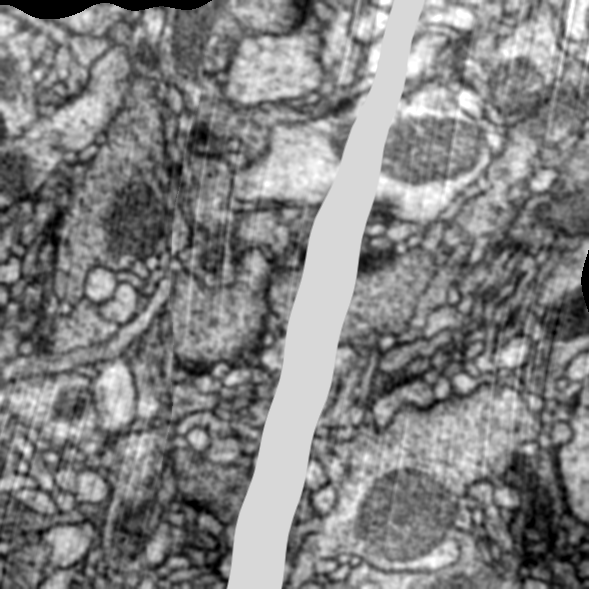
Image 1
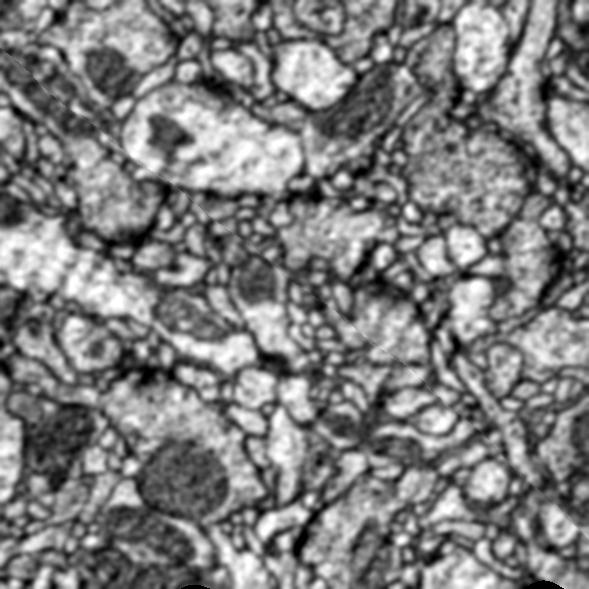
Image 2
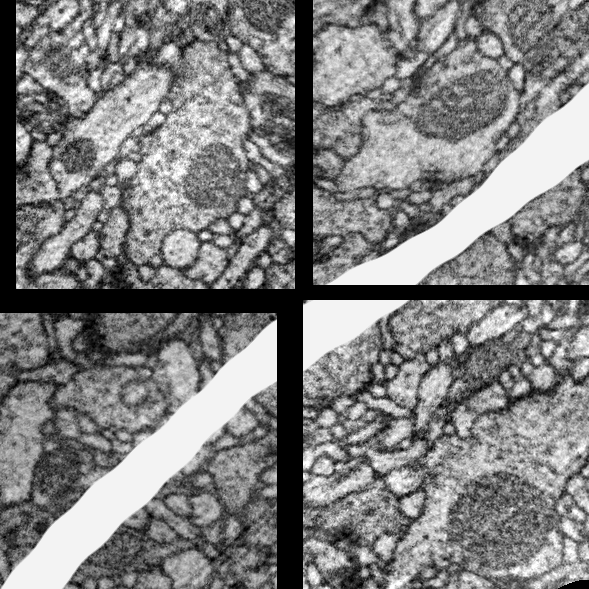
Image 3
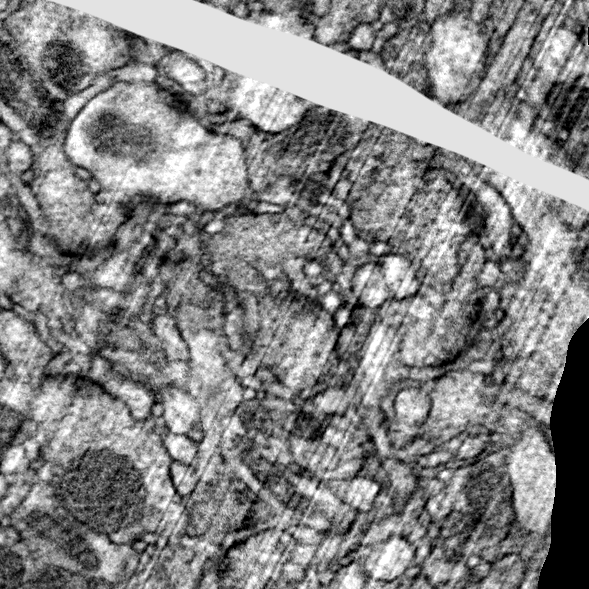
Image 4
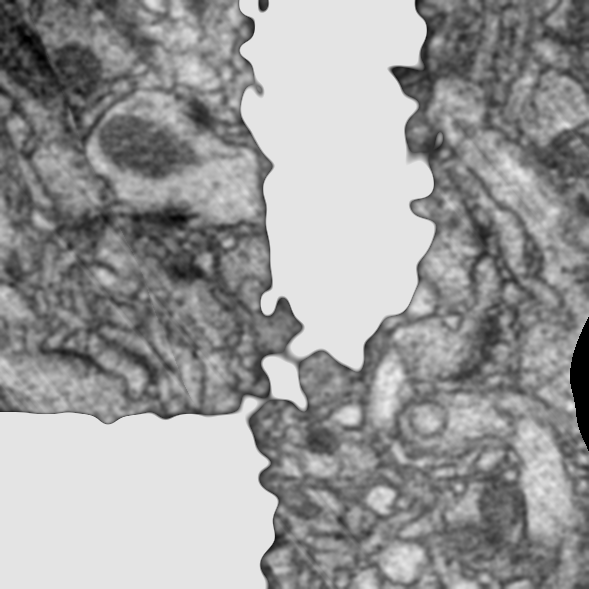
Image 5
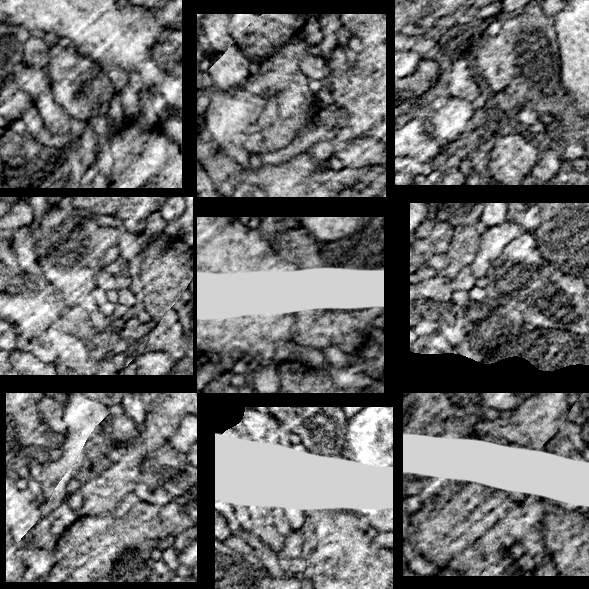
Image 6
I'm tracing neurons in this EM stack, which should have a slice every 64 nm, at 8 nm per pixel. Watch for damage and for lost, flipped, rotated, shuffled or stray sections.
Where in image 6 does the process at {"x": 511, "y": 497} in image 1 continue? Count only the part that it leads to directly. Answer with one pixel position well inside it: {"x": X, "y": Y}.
{"x": 494, "y": 213}

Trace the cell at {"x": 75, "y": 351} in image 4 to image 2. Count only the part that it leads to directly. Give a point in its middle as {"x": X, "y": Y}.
{"x": 141, "y": 349}

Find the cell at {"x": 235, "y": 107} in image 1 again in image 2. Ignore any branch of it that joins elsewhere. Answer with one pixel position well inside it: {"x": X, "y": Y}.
{"x": 340, "y": 135}

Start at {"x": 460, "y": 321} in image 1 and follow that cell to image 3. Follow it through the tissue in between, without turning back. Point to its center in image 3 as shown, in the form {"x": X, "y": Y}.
{"x": 504, "y": 319}

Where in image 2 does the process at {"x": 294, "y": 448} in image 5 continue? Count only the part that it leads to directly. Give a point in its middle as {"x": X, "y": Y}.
{"x": 399, "y": 405}

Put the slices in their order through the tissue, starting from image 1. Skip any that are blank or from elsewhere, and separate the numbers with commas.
1, 3, 5, 4, 2, 6

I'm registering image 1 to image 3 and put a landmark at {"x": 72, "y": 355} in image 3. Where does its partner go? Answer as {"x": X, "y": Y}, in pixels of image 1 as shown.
{"x": 16, "y": 357}

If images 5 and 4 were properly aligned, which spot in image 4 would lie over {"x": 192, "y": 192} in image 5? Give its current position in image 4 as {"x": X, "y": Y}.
{"x": 175, "y": 179}

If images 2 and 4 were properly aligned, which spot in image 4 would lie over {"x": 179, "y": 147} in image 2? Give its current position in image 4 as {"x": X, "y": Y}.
{"x": 125, "y": 147}

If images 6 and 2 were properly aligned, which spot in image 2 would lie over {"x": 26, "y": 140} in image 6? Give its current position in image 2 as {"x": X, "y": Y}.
{"x": 44, "y": 400}

